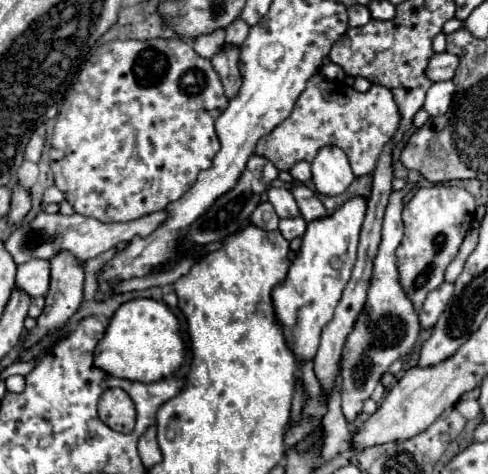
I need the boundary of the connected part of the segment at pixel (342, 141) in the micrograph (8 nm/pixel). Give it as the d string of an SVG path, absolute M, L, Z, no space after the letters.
M316 73L298 97L290 117L258 141L256 153L270 159L276 169L288 171L298 161L312 161L320 147L336 145L346 151L354 175L360 177L374 171L384 145L398 131L400 119L400 109L394 103L392 93L382 85L372 85L366 93L358 93L348 85L326 81Z

